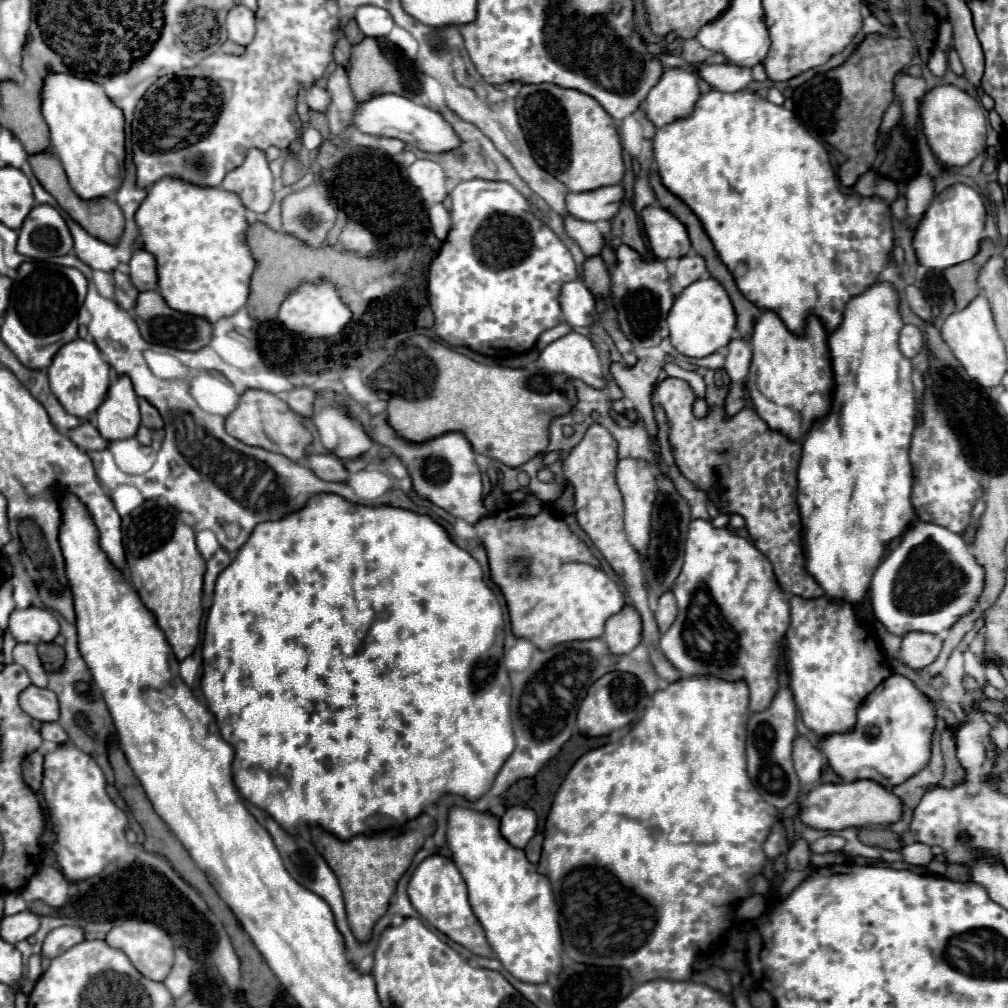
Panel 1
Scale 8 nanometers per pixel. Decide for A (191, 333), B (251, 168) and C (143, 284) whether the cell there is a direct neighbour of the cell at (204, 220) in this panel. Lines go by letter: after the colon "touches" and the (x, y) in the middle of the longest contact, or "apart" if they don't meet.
A: touches (182, 312)
B: touches (237, 196)
C: touches (155, 264)

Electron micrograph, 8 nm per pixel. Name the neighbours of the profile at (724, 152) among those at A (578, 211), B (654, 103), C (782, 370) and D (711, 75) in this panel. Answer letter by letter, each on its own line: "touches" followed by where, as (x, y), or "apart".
A: apart
B: touches (683, 116)
C: touches (804, 322)
D: touches (727, 92)

